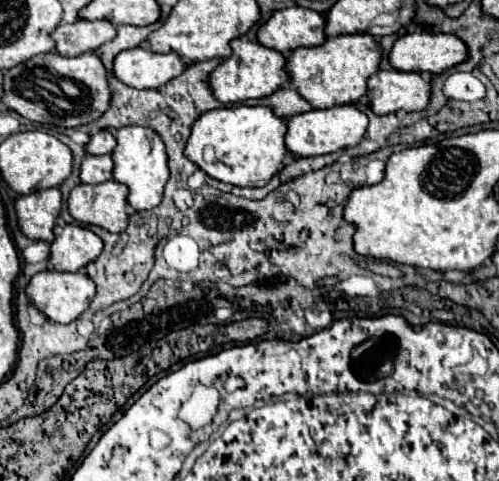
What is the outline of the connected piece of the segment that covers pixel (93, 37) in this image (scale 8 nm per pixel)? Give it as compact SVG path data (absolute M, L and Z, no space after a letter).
M78 20L72 24L58 24L50 34L60 56L94 52L100 44L112 40L112 36L116 36L116 28L108 20Z

